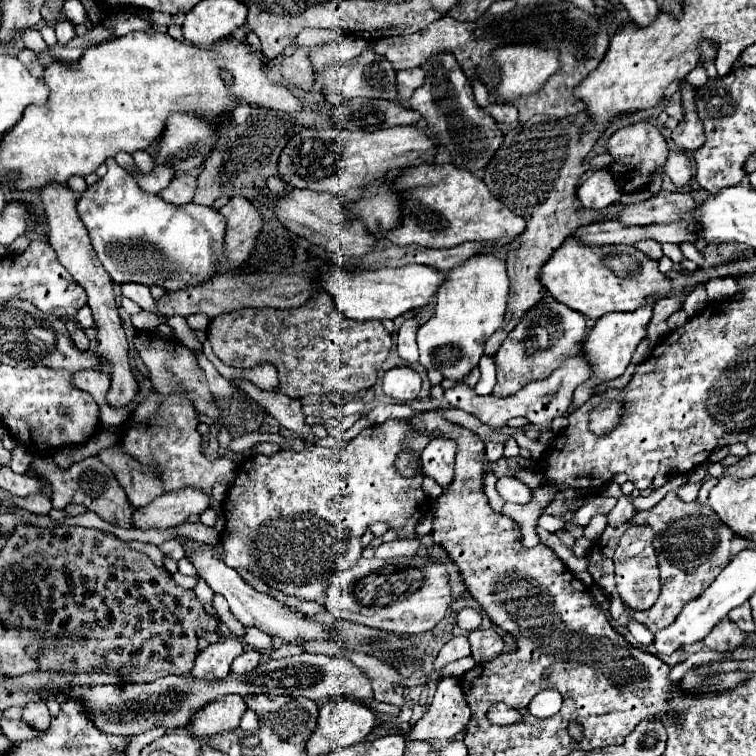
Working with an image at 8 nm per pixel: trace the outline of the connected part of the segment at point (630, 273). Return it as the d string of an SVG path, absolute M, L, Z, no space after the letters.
M568 235L564 243L552 253L552 257L542 265L538 279L558 303L564 303L566 307L590 319L600 319L610 311L634 311L646 301L650 293L658 291L658 295L670 295L672 289L672 281L658 271L658 261L648 259L632 245L584 245L578 237L574 239L574 235Z

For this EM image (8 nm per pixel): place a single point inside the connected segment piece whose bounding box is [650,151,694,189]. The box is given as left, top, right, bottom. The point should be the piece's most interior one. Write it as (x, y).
(679, 168)

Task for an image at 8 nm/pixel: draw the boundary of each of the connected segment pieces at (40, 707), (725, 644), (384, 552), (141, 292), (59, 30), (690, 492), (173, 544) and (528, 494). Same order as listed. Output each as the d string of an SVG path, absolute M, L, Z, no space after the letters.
M30 703L30 707L24 707L24 711L22 711L22 721L26 725L34 727L36 731L46 731L52 721L52 715L50 715L46 703Z
M724 619L720 627L714 627L714 631L710 631L710 635L704 639L704 645L714 651L732 651L736 647L744 647L746 641L748 635L734 627L734 623L730 623L728 619Z
M396 539L390 543L382 543L376 547L376 557L388 559L388 557L398 557L398 555L414 555L420 549L420 541L416 539Z
M128 283L128 285L122 285L122 295L132 299L134 303L138 303L144 311L150 311L154 315L160 315L160 317L168 317L164 313L158 311L158 305L154 303L152 295L150 295L150 289L146 285L136 285L136 283Z
M58 21L56 23L56 37L58 37L58 43L68 43L70 39L76 37L74 33L74 25L70 21Z
M703 480L695 484L685 484L676 490L678 497L686 502L692 502L696 500L699 490L703 485Z
M166 541L162 547L160 547L160 551L164 553L164 555L170 555L172 559L182 559L182 557L186 557L186 547L180 543L180 541Z
M504 475L502 479L498 479L496 489L502 495L502 499L510 501L510 503L528 503L532 499L532 489L516 477Z

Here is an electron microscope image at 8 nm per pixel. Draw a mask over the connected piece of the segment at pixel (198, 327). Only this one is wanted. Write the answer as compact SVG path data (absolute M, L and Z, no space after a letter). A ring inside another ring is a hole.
M198 313L186 317L186 321L188 321L190 329L194 329L194 331L206 331L208 323L210 323L210 319L206 315L198 315Z

